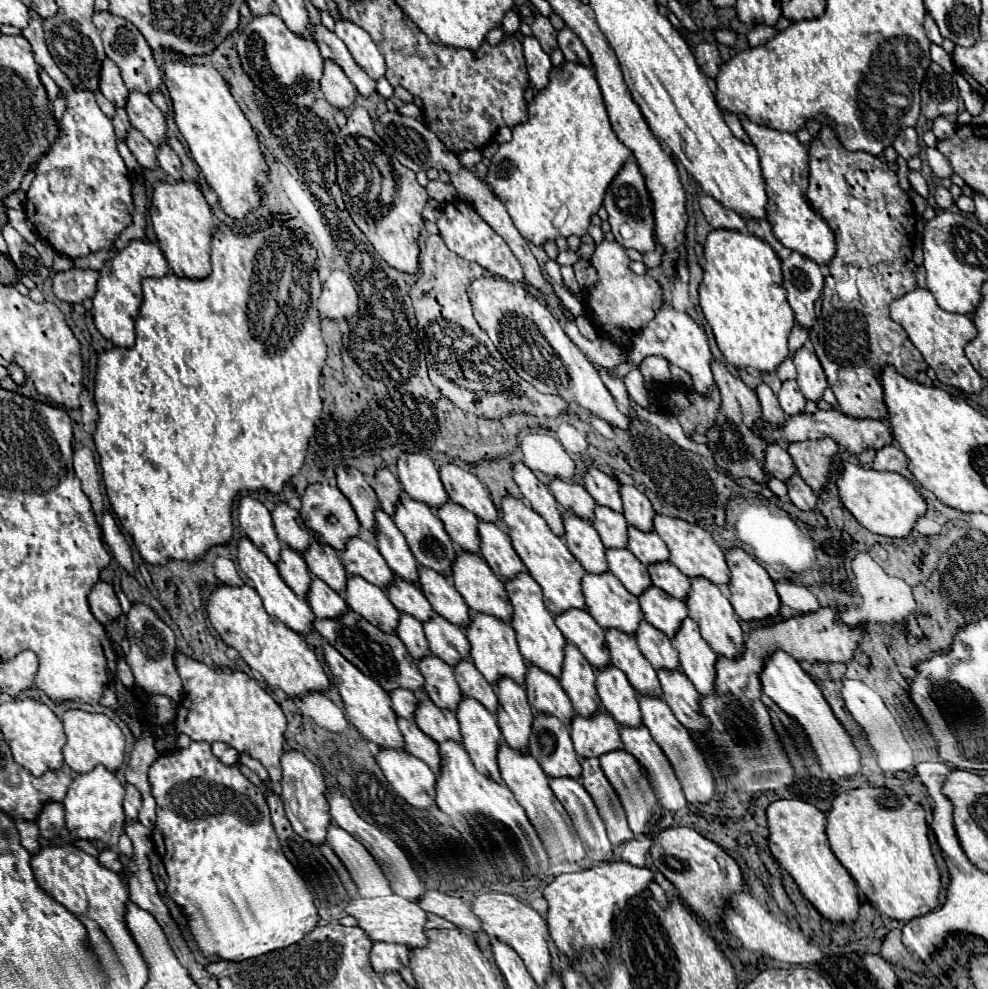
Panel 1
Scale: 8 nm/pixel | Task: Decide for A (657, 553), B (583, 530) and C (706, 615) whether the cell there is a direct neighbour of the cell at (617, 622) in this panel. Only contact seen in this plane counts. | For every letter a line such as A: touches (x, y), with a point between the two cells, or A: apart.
A: apart
B: touches (597, 573)
C: apart

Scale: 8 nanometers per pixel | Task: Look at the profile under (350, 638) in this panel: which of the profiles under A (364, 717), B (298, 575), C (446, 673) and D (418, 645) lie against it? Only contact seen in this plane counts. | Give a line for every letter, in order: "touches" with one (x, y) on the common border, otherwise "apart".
A: touches (357, 667)
B: apart
C: touches (422, 676)
D: touches (406, 648)

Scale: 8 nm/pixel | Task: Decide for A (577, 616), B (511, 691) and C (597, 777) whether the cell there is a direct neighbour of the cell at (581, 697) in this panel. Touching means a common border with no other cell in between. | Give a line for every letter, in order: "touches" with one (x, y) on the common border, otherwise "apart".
A: touches (582, 655)
B: apart
C: apart

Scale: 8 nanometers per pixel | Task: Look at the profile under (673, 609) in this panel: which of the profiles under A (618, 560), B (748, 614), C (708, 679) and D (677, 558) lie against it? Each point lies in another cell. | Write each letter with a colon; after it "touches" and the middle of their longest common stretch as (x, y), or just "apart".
A: touches (644, 590)
B: apart
C: touches (679, 627)
D: apart

